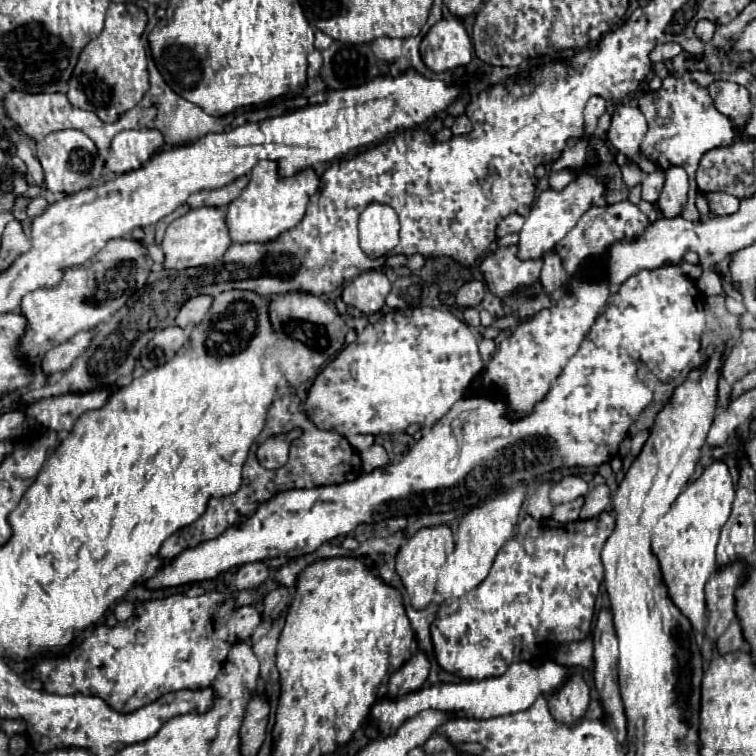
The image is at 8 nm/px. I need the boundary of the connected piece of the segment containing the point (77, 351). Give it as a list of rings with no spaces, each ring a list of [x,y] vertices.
[[[80,332],[80,334],[72,336],[68,342],[50,348],[42,358],[42,372],[46,376],[64,372],[88,348],[88,344],[90,344],[90,334]]]

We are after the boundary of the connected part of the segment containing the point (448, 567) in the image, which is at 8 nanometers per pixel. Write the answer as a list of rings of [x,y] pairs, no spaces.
[[[518,484],[510,488],[504,496],[496,496],[494,500],[470,510],[456,532],[456,546],[454,552],[448,556],[446,564],[438,570],[438,586],[436,586],[436,596],[444,596],[446,600],[458,598],[470,590],[474,590],[488,574],[492,568],[494,556],[500,550],[504,542],[508,542],[514,536],[514,524],[518,522],[522,504],[526,498],[526,486]]]

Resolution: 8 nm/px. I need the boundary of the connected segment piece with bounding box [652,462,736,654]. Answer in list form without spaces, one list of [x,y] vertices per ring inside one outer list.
[[[722,462],[710,464],[698,480],[686,486],[672,508],[662,518],[658,518],[652,534],[652,554],[658,560],[660,576],[666,584],[668,596],[672,604],[692,622],[694,630],[704,636],[704,654],[708,654],[710,650],[710,640],[704,634],[708,616],[704,584],[708,576],[716,570],[716,544],[720,530],[728,520],[735,490],[735,484],[730,482],[728,468]]]

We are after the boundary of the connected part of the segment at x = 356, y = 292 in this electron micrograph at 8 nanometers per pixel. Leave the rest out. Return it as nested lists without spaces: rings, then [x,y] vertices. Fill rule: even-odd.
[[[364,272],[356,276],[342,292],[342,300],[348,306],[370,315],[381,310],[385,304],[386,294],[391,290],[387,276],[380,272]]]

